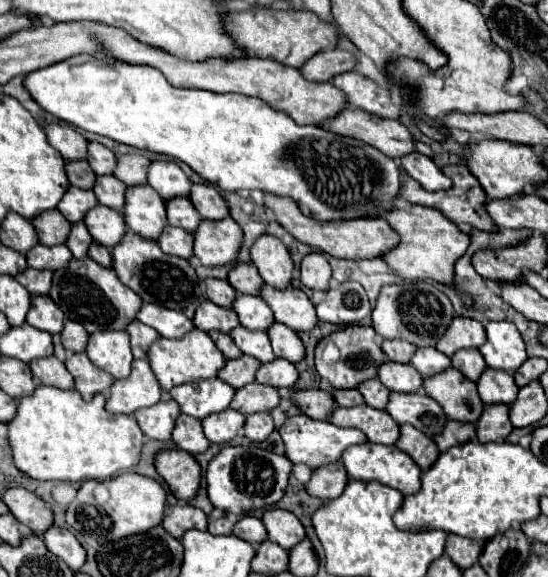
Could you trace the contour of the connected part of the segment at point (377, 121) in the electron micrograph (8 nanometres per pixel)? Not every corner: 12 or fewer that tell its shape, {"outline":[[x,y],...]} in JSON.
{"outline":[[343,110],[323,128],[371,144],[391,158],[415,152],[399,120]]}

